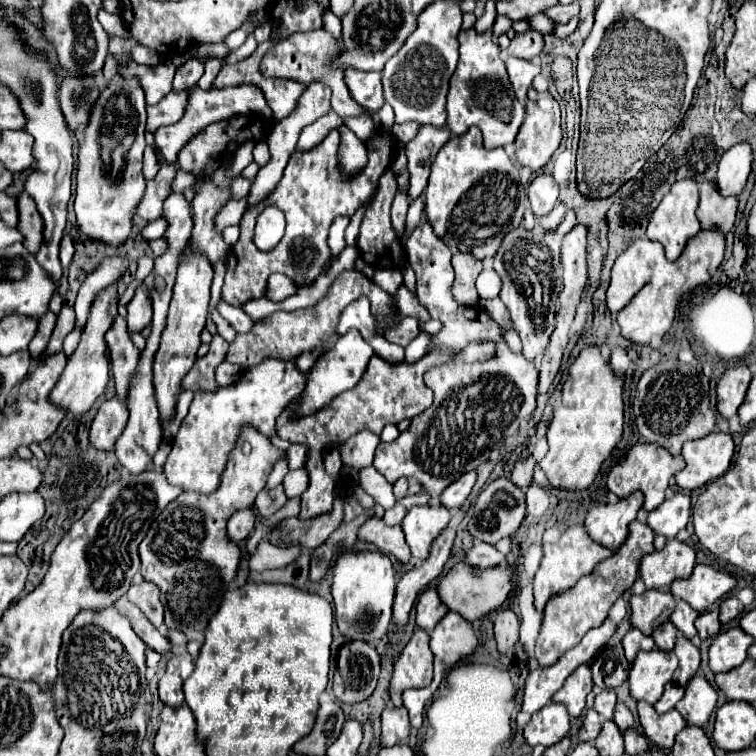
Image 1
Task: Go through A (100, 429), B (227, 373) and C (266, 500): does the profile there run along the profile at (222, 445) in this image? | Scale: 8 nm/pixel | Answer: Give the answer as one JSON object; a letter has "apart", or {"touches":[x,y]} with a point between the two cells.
{"A":"apart","B":{"touches":[232,383]},"C":"apart"}

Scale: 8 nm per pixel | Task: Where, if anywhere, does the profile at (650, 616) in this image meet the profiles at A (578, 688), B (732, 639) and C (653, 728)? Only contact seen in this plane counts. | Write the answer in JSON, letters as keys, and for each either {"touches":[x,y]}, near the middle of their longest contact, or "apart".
{"A":"apart","B":"apart","C":"apart"}

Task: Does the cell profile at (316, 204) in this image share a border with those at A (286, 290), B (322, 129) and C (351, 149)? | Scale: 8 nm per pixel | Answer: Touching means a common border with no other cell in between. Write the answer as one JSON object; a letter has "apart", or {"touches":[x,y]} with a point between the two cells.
{"A":{"touches":[276,273]},"B":{"touches":[319,142]},"C":{"touches":[339,160]}}

